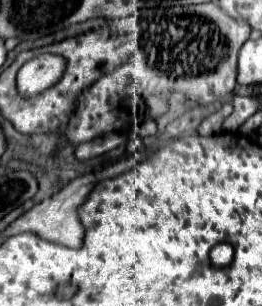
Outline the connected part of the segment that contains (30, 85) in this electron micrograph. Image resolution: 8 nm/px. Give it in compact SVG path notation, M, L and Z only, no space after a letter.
M45 53L27 61L21 67L19 77L17 77L19 93L25 97L43 93L47 87L55 85L61 79L63 69L65 69L65 61L51 53Z

